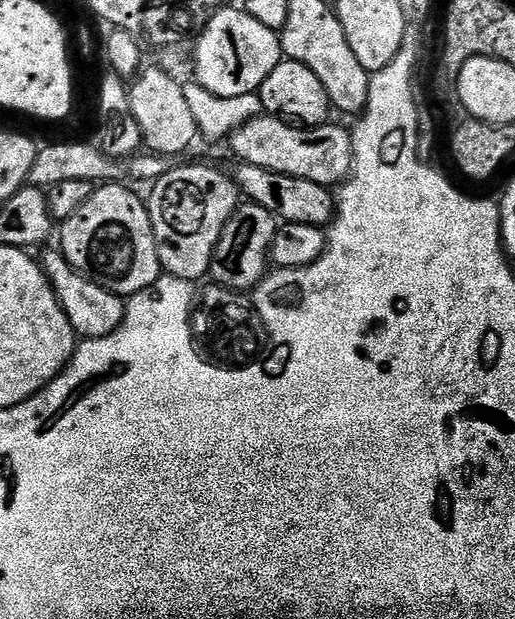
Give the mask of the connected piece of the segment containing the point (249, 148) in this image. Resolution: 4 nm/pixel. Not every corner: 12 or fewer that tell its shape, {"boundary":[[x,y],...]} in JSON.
{"boundary":[[262,115],[234,159],[331,189],[354,170],[351,132]]}

